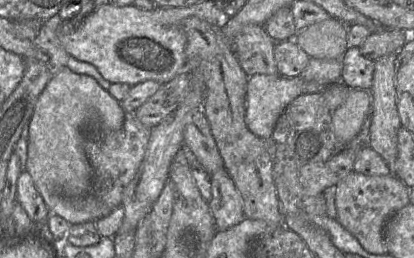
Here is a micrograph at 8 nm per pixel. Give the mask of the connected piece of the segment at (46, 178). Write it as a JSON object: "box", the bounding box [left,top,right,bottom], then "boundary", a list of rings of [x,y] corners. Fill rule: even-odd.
{"box":[25,67,125,225],"boundary":[[[63,67],[46,85],[38,98],[28,127],[28,149],[25,170],[51,214],[64,218],[70,225],[95,222],[107,216],[113,209],[92,191],[93,171],[86,154],[86,141],[99,133],[119,131],[124,124],[125,111],[92,77],[76,74]]]}

